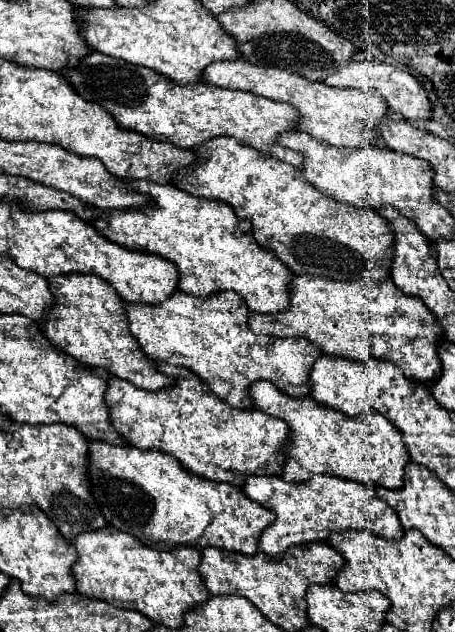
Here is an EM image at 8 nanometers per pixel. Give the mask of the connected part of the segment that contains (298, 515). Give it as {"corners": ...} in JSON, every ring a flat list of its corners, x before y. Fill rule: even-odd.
{"corners":[[253,475,247,477,243,489,249,499,257,501,261,507,271,509,277,515,275,523,269,525,259,539,259,551,267,555,281,555,289,547,301,543,327,541,331,533,347,529,363,529,375,537,395,541,399,541,405,533,401,529,397,513,377,497,373,483,365,485,339,477,313,477,313,481,307,481,305,485,293,485,277,475]]}

